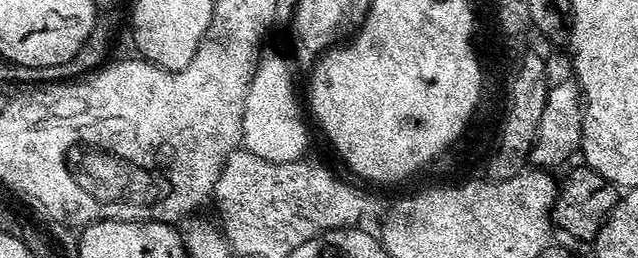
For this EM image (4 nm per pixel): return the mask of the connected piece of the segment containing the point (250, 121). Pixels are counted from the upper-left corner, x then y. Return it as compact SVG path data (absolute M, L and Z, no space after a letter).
M269 54L262 58L247 89L247 101L243 109L241 141L244 150L255 153L255 157L263 157L276 163L296 163L304 160L305 150L309 147L309 131L305 128L305 119L301 116L300 105L297 104L297 95L293 92L294 68L290 60L286 59L281 55Z

